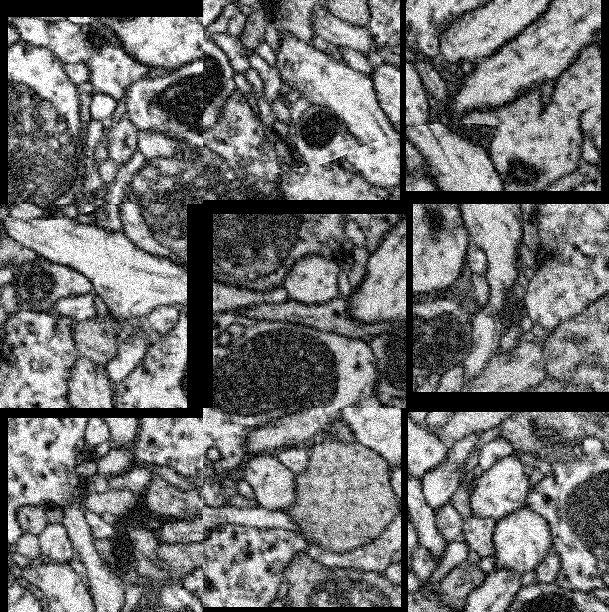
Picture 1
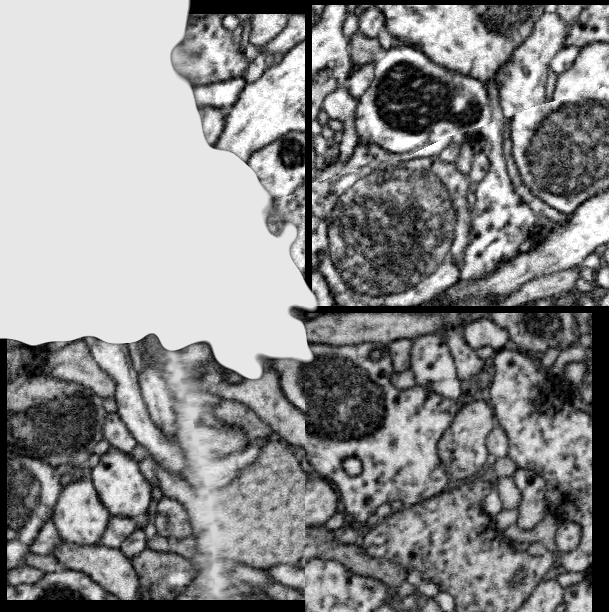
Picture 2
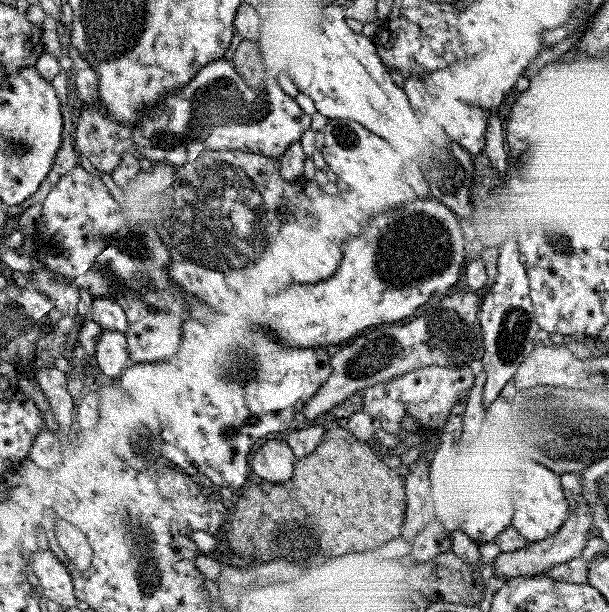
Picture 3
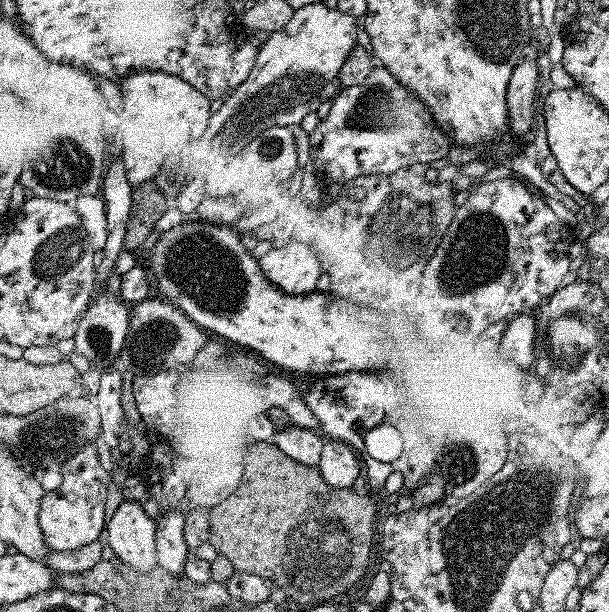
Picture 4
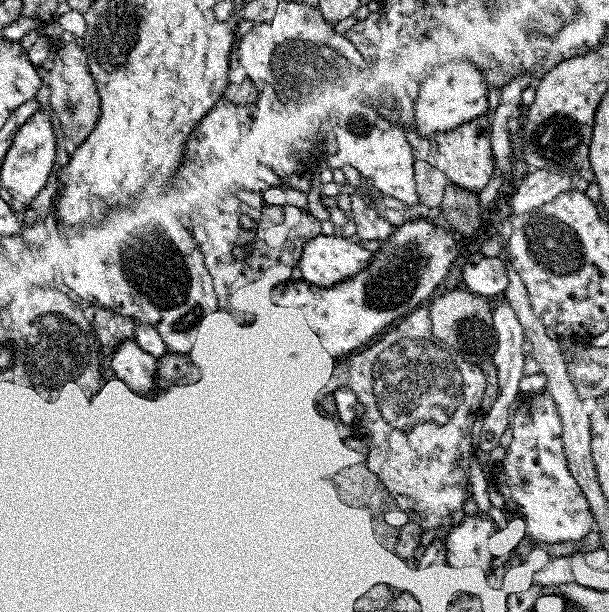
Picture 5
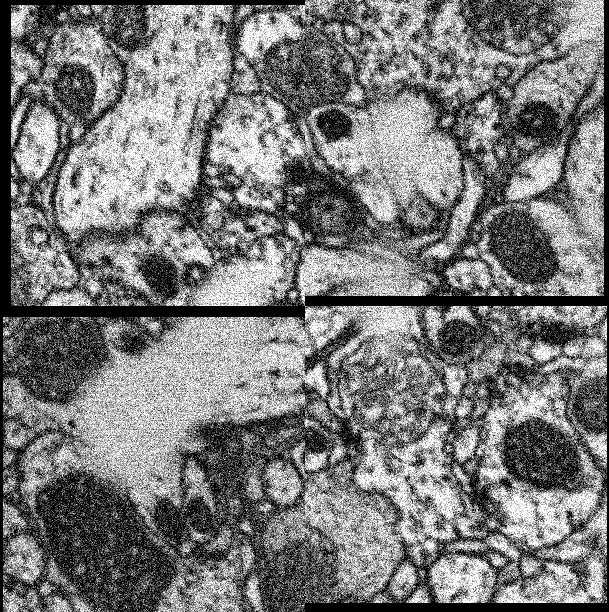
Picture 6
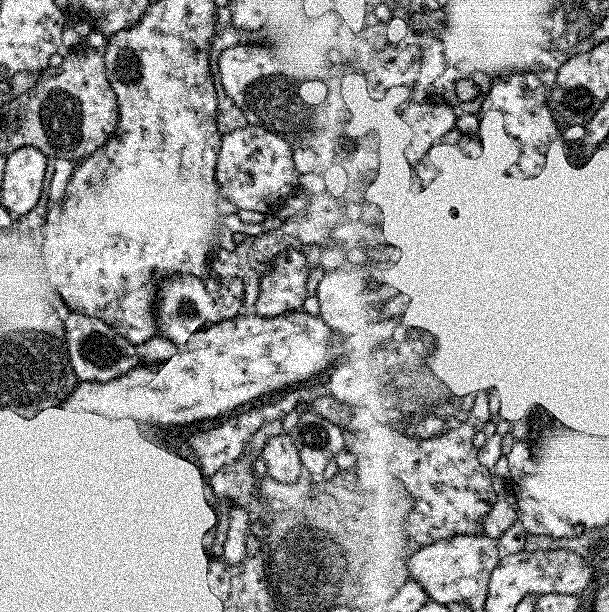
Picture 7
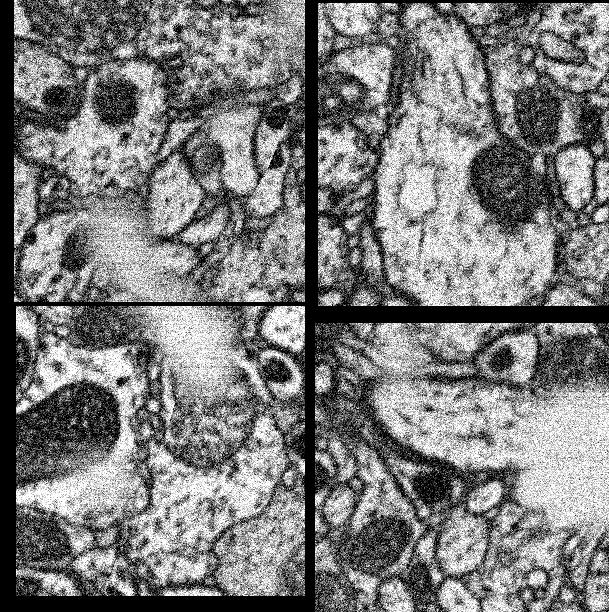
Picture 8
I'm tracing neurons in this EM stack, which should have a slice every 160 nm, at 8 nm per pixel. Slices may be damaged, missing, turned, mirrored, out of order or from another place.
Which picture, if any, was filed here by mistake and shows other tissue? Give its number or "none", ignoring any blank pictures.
none

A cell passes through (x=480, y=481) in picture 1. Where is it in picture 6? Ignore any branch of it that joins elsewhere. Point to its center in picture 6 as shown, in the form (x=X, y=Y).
(x=461, y=584)

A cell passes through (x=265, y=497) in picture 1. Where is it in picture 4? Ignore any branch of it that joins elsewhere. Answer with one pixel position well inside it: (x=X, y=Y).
(x=340, y=467)

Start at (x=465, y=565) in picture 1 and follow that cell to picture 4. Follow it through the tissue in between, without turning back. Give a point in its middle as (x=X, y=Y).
(x=158, y=591)

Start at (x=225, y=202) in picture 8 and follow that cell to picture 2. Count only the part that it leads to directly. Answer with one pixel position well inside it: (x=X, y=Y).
(x=272, y=175)

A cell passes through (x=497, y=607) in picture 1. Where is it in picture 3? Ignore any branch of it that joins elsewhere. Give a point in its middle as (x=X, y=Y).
(x=536, y=558)

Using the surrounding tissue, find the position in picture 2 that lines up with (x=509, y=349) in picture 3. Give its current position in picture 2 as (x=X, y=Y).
(x=101, y=348)

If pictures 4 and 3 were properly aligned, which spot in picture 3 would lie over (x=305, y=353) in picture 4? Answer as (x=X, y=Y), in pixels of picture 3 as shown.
(x=311, y=344)

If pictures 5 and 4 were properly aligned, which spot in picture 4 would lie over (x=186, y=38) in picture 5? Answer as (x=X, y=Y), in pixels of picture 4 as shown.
(x=419, y=25)

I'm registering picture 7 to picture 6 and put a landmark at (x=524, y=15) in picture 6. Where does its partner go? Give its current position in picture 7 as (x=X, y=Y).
(x=555, y=5)

